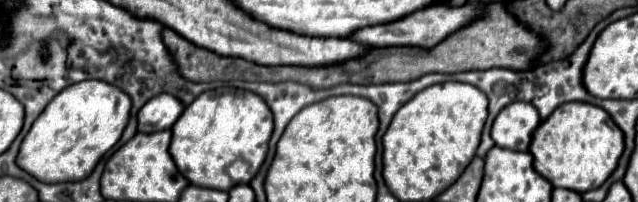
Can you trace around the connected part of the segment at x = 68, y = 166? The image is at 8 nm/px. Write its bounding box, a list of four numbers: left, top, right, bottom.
[16,79,130,183]

